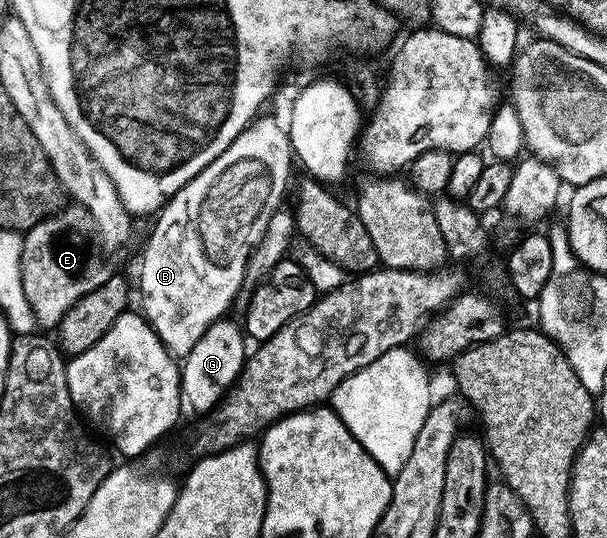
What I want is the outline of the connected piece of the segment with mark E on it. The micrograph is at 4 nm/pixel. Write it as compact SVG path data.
M73 202L23 232L23 237L20 272L26 301L30 301L30 309L34 309L34 317L41 328L59 328L70 305L98 289L109 277L109 268L104 268L104 259L100 256L102 244L98 225L81 203Z

